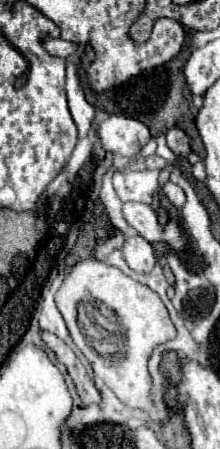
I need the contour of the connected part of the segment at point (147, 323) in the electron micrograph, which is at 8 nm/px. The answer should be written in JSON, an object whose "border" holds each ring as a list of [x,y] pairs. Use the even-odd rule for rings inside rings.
{"border":[[[89,258],[89,260],[77,262],[71,268],[69,276],[65,278],[65,282],[61,284],[61,288],[55,294],[55,302],[67,324],[67,330],[69,330],[75,346],[89,360],[95,376],[101,378],[105,382],[105,386],[111,388],[125,406],[147,412],[155,424],[165,424],[171,418],[171,410],[163,400],[161,402],[153,400],[153,378],[149,374],[147,364],[149,364],[153,350],[159,344],[173,340],[177,336],[177,330],[169,318],[165,304],[157,296],[157,292],[153,292],[149,286],[143,286],[137,280],[125,276],[119,268],[99,262],[95,258]]]}

